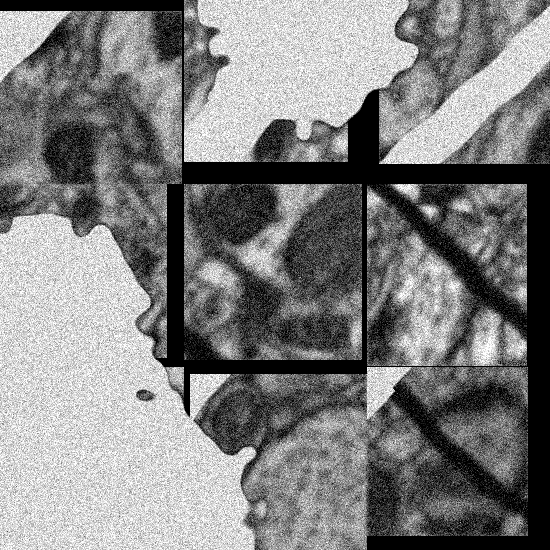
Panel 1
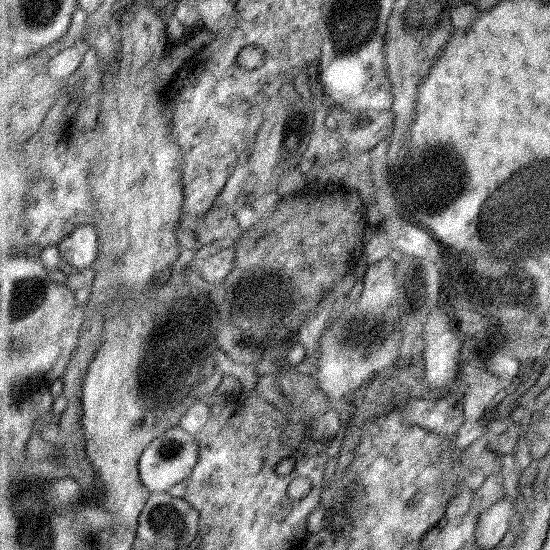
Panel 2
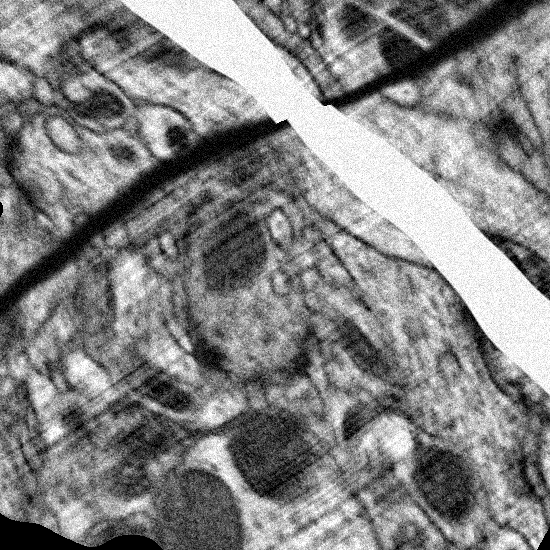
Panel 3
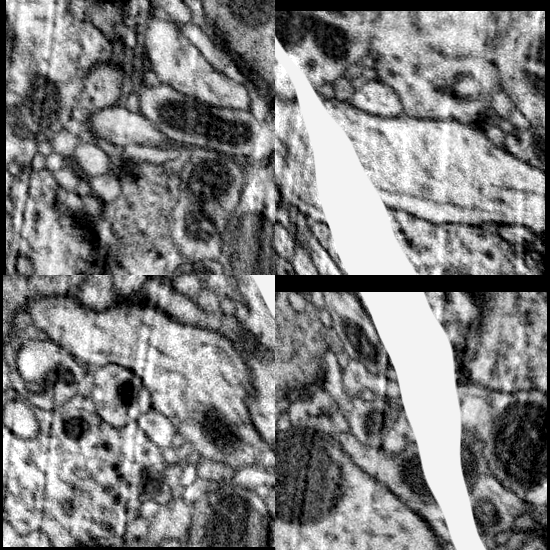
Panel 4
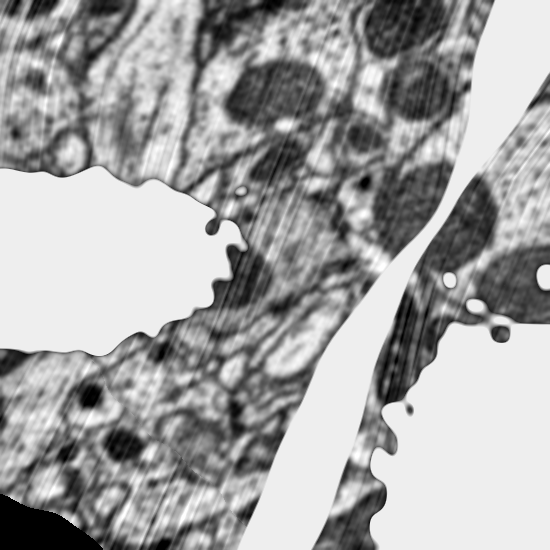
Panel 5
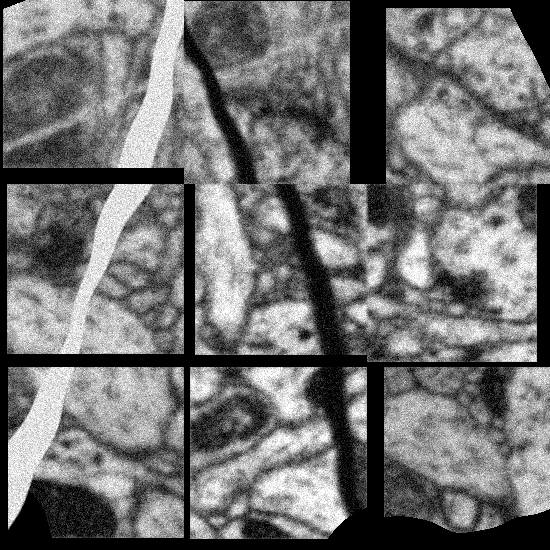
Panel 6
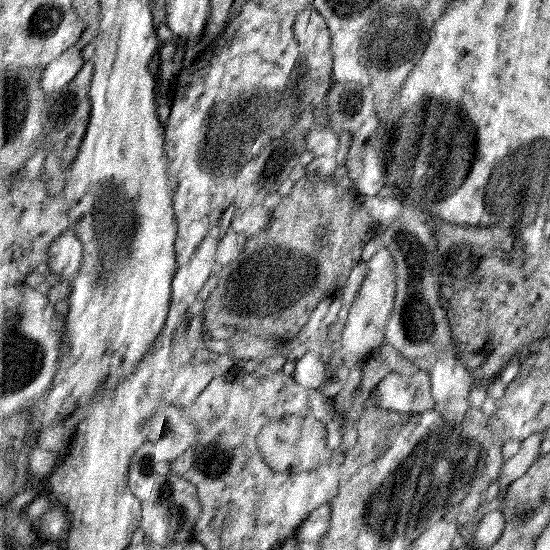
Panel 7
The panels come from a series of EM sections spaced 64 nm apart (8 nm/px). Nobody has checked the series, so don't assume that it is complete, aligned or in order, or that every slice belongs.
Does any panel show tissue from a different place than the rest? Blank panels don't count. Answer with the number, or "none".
6

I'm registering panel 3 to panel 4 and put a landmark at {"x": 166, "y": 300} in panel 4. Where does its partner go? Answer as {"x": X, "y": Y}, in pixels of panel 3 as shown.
{"x": 255, "y": 10}

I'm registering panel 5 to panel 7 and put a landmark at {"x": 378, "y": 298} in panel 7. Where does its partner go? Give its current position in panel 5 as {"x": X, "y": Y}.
{"x": 317, "y": 328}

